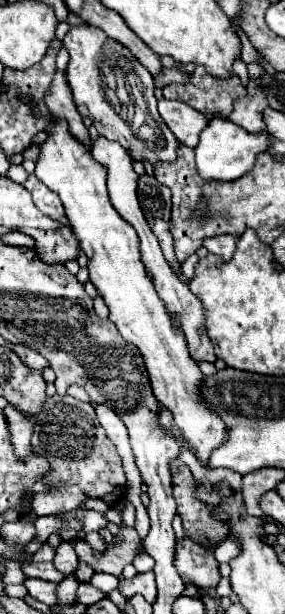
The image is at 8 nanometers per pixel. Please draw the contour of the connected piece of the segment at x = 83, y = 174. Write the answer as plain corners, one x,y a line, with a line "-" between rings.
65,122
49,126
47,132
49,138
41,146
35,174
47,188
59,194
69,226
79,238
81,250
89,258
89,280
93,282
97,294
103,296
109,308
109,320
117,326
119,334
141,352
155,398
161,406
167,406
173,412
175,424
183,436
189,438
197,458
207,462
211,450
227,438
227,432
221,418
213,416
211,410
199,402
199,394
195,394
195,386
199,386
199,378
203,378
203,374
191,358
181,330
175,330
175,324
171,322
173,318
165,302
159,298
145,264
141,262
139,238
133,226
111,206
105,168
95,162
91,150
79,146
79,142
67,134

